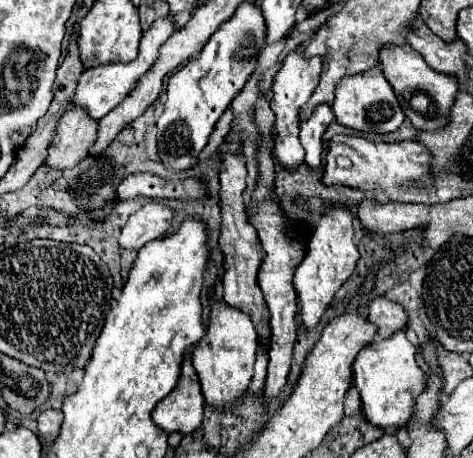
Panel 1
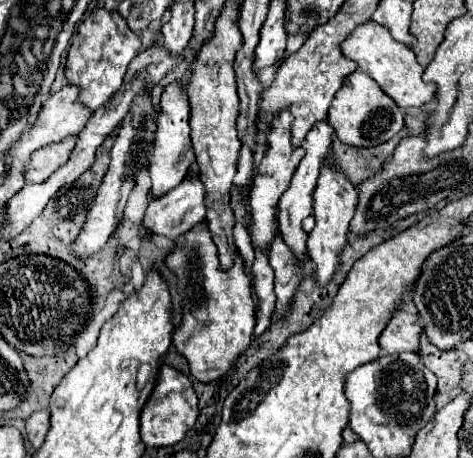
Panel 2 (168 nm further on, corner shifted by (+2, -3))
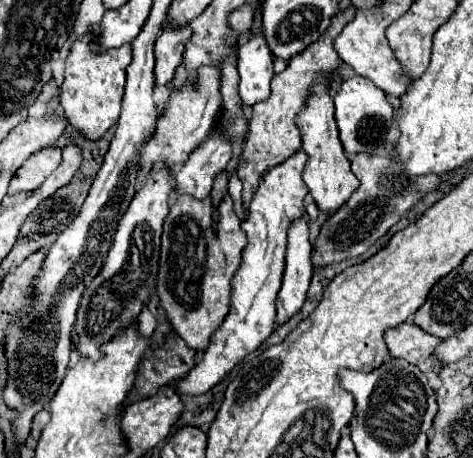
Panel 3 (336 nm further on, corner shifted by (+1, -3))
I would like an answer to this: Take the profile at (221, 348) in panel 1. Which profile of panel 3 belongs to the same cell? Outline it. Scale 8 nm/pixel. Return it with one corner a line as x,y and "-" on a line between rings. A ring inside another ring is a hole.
176,196
174,204
170,206
170,214
164,220
164,234
162,234
162,254
160,254
160,270
158,270
158,294
160,294
160,302
162,308
166,310
176,334
190,346
196,348
200,352
204,352
210,344
212,334
220,328
220,324
224,322
224,318
230,312
230,304
232,304
232,278
236,274
236,270
240,268
242,262
242,250
246,246
246,236
240,228
240,220
234,214
232,208
232,200
230,196
224,196
222,204
220,204
220,220
216,224
212,224
212,202
208,200
196,200
192,196

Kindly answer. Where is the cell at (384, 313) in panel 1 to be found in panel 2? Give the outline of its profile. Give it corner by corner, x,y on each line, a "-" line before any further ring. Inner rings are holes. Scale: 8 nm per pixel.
395,312
387,328
379,336
383,354
395,352
419,352
419,336
423,332
421,316
409,312

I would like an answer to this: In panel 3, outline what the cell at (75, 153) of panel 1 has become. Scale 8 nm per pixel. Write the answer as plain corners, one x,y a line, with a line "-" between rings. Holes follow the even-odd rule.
50,146
36,154
32,154
14,174
8,194
16,194
20,190
32,190
40,186
62,162
62,148

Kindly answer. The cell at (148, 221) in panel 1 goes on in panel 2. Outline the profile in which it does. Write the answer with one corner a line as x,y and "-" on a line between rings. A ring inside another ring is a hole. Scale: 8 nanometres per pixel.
189,172
177,188
147,206
141,226
153,234
163,234
175,240
179,232
205,220
205,210
205,186
199,174

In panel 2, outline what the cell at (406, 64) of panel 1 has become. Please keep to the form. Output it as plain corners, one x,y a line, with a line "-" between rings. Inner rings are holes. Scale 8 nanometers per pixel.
369,20
367,24
361,24
343,40
341,44
343,56
349,56
349,60
355,60
361,70
365,70
373,80
383,88
385,94
389,94
399,108
411,108
411,106
423,106
435,96
435,84
425,84
421,80
423,68
419,66
415,54
409,46
397,42
387,28
381,24
375,24
375,20

